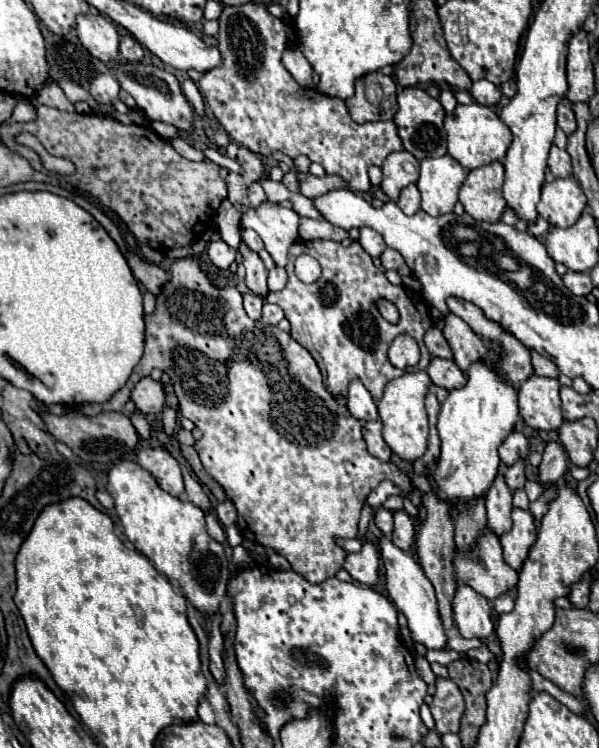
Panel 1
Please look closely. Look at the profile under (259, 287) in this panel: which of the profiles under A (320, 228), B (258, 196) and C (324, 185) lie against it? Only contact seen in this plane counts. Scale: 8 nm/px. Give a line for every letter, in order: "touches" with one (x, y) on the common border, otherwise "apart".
A: apart
B: apart
C: apart

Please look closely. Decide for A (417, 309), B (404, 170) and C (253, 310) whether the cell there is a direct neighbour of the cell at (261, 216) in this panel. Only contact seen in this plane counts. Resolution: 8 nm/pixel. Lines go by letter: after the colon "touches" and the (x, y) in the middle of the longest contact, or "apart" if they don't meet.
A: touches (288, 253)
B: apart
C: apart

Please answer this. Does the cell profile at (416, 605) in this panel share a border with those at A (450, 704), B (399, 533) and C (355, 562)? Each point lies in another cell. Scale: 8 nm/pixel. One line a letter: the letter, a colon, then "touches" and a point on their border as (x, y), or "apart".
A: apart
B: touches (399, 547)
C: touches (378, 553)

